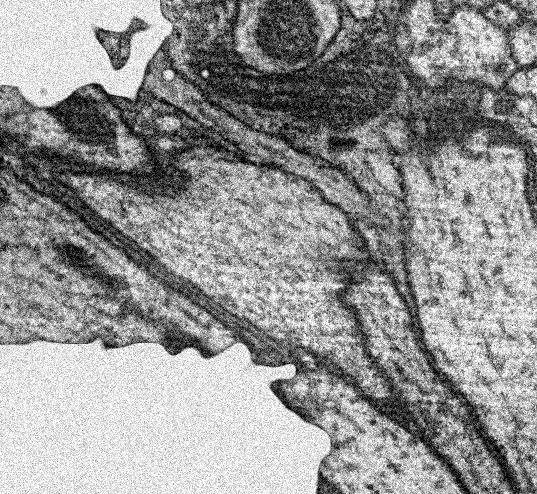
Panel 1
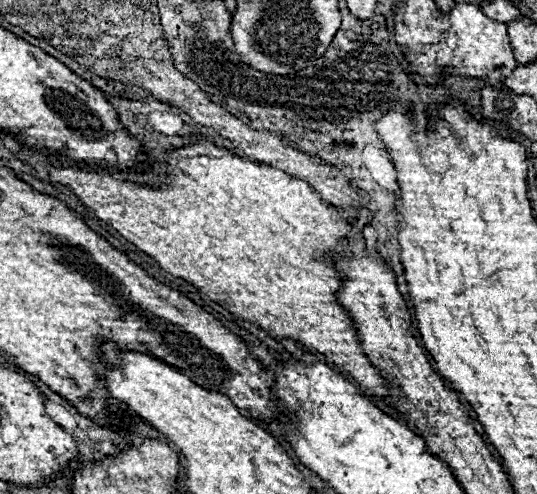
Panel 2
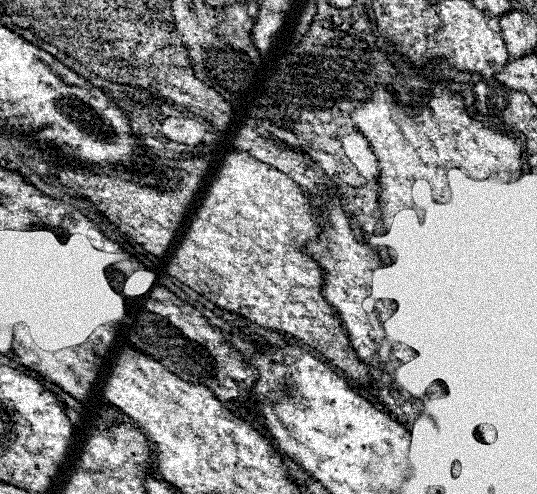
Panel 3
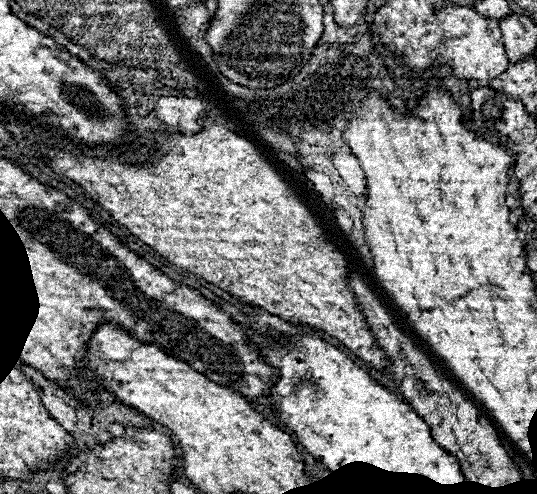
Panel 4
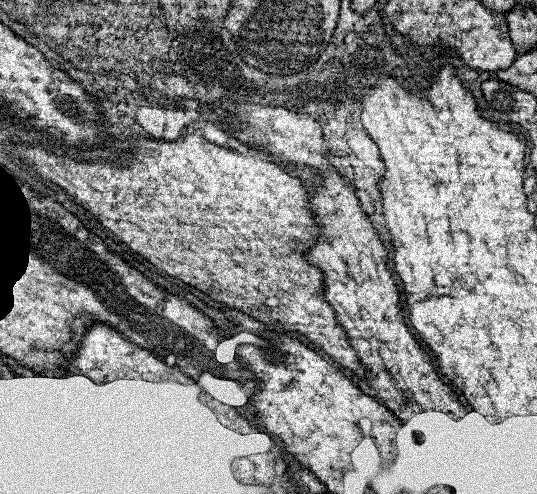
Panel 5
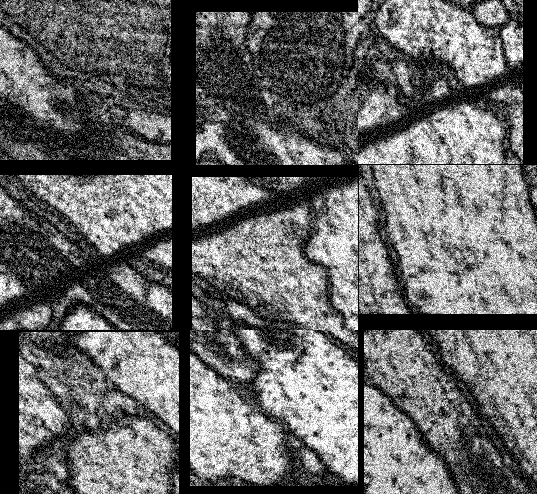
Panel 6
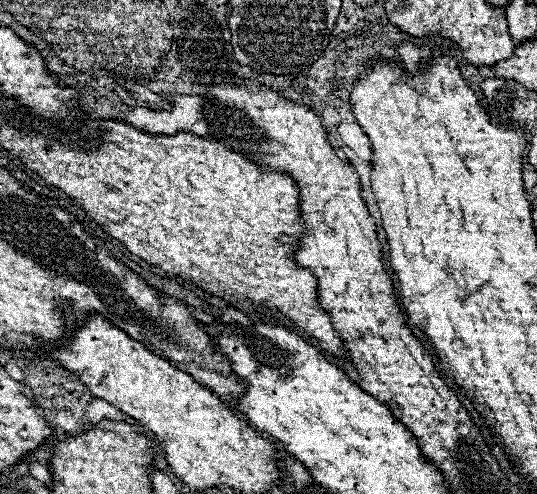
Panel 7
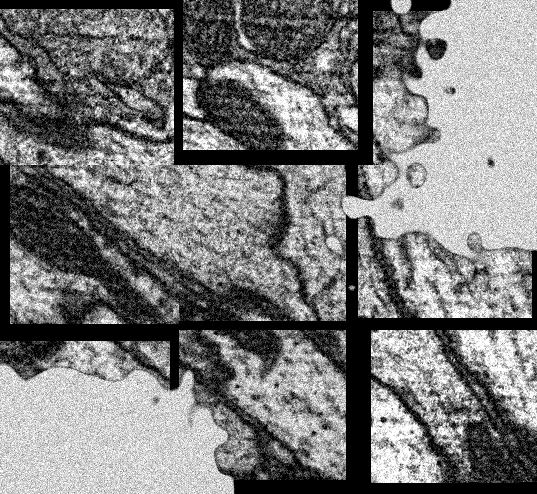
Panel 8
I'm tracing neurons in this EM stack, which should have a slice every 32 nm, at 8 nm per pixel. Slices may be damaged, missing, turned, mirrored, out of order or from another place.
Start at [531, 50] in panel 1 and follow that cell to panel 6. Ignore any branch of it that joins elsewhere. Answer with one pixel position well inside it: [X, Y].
[518, 46]

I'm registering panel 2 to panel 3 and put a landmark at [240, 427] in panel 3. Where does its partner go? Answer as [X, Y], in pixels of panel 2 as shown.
[256, 434]

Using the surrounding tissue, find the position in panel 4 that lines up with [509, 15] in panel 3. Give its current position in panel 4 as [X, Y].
[510, 22]

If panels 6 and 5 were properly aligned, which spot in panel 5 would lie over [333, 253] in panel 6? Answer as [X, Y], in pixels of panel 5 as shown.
[327, 258]

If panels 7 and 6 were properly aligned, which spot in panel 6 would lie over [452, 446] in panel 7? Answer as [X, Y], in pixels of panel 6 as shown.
[453, 435]

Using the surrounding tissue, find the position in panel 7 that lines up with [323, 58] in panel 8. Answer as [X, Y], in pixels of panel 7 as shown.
[320, 73]

